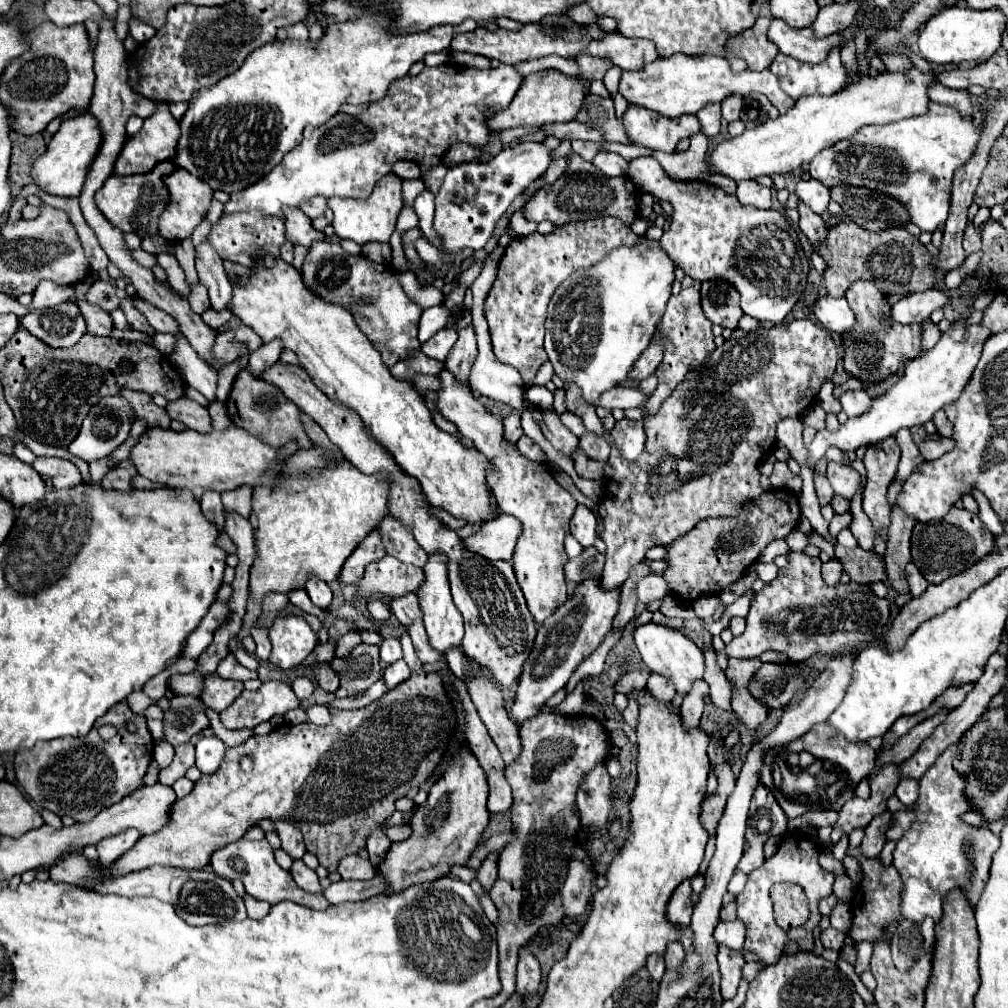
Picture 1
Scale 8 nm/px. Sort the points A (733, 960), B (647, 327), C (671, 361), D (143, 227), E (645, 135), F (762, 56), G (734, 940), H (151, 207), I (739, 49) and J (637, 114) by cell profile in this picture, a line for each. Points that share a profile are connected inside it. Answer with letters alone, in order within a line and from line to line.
A
B
C
D H
E J
F I
G

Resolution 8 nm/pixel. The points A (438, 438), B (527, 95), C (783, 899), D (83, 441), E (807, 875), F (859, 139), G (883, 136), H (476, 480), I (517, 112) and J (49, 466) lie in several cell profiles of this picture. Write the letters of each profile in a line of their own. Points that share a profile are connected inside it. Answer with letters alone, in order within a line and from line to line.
A H
B I
C
D
E
F G
J

